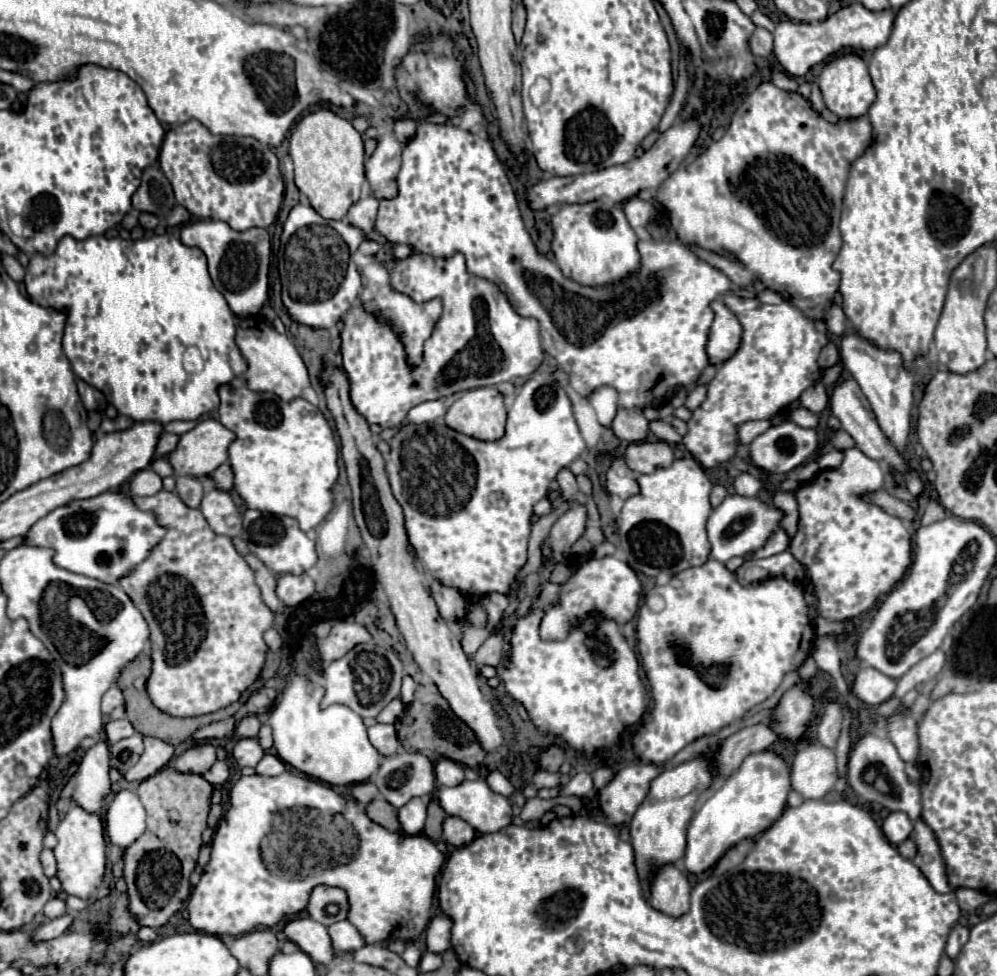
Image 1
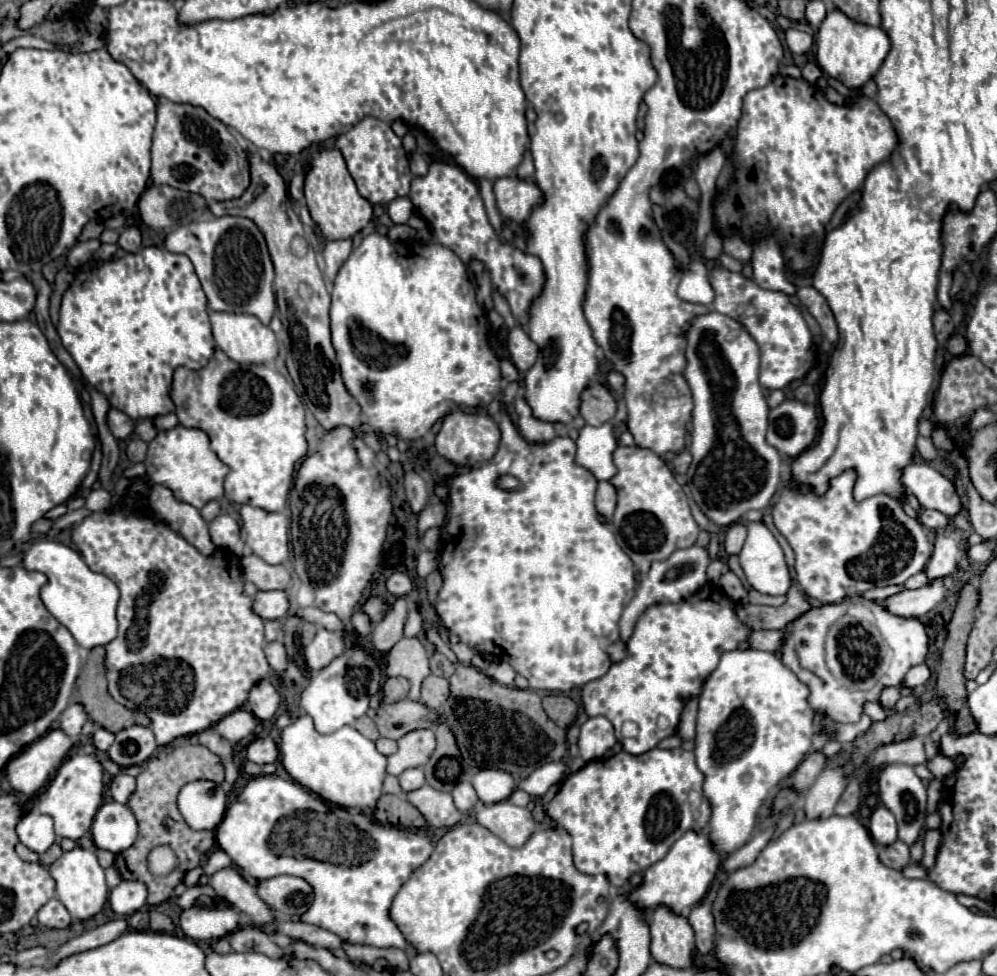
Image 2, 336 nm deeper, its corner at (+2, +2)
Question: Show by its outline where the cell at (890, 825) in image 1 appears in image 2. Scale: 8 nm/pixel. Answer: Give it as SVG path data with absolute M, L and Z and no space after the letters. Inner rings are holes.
M879 806L879 808L871 814L869 832L871 832L873 840L875 840L879 846L893 844L893 842L897 840L897 822L895 822L895 816L893 816L885 806Z

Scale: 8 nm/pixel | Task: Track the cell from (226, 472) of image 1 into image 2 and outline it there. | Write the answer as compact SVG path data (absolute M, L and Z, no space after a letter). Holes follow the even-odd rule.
M209 500L203 508L201 508L201 516L207 520L207 522L211 522L217 514L221 512L221 506L219 506L219 500Z

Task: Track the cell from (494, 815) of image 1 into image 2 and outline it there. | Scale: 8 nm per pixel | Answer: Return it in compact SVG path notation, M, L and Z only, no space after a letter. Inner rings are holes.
M479 800L473 806L473 818L477 824L489 828L489 832L515 848L523 846L537 828L533 814L527 808L511 804L509 800L497 804L485 804Z

